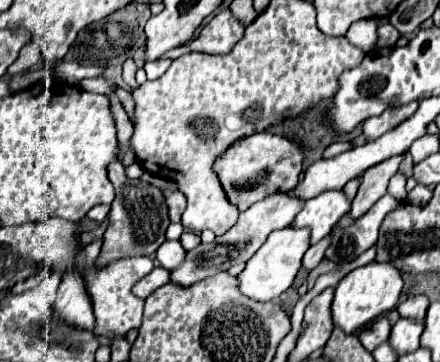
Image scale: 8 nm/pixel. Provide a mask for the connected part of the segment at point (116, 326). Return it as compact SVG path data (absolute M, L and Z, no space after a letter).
M128 258L128 260L120 260L114 262L102 270L92 268L86 274L86 282L88 282L88 292L92 298L92 306L94 306L94 314L96 314L96 334L104 336L104 338L114 338L114 336L126 336L130 330L138 330L142 324L142 306L144 300L136 298L132 294L132 286L144 278L146 274L150 274L154 268L154 262L150 258Z

